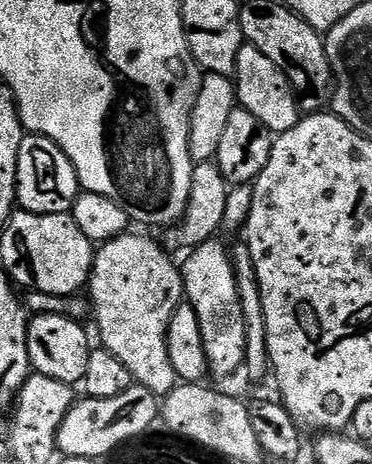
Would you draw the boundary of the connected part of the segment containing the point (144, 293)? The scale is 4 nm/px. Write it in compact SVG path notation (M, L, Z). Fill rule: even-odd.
M127 231L122 234L121 237L116 237L111 241L105 242L95 252L94 265L90 268L90 277L88 280L88 290L90 289L90 297L88 296L88 305L92 310L92 317L94 313L94 325L98 328L98 337L100 340L101 348L108 350L112 355L116 355L116 359L120 359L120 363L124 363L124 367L128 367L128 371L134 377L135 382L141 385L142 388L147 389L150 393L153 393L155 397L161 399L169 395L174 390L174 386L179 384L176 371L172 371L172 359L168 359L168 347L166 346L166 328L168 323L172 319L172 315L176 312L179 305L183 304L184 294L182 288L182 274L179 266L174 265L174 261L157 245L154 241L149 241L146 237L137 237L134 231Z

